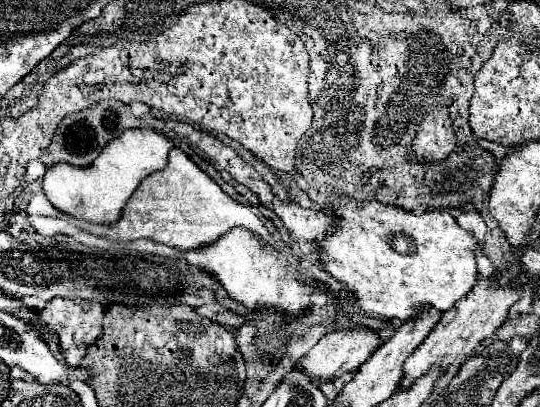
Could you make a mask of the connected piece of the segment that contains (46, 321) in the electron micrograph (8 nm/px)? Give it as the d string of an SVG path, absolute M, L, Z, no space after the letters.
M52 298L46 302L42 310L36 312L38 322L44 330L50 330L50 334L58 336L58 348L64 360L70 366L78 366L82 356L86 354L86 348L94 344L94 340L100 338L102 332L102 316L104 316L104 306L100 302L90 302L90 300L70 300L70 298Z

